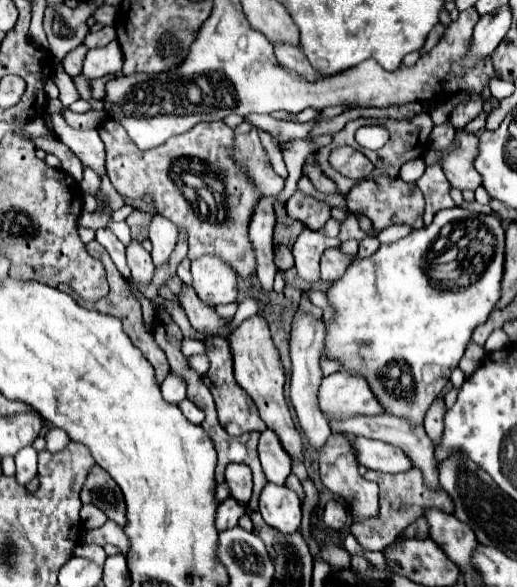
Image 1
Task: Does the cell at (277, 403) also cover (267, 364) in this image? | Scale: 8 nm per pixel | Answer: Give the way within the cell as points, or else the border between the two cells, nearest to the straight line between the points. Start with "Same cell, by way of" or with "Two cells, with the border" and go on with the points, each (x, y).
Same cell, by way of (274, 388)

